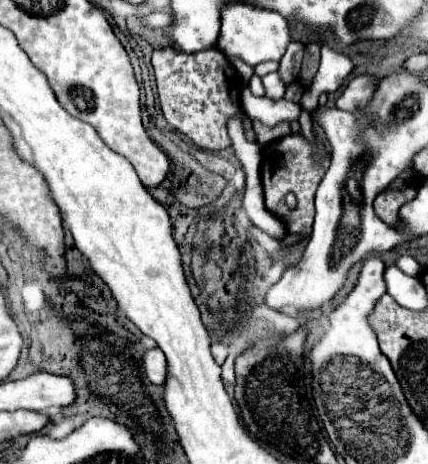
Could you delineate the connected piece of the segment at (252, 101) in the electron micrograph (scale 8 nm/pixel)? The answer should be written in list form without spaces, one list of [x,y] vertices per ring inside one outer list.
[[[248,86],[242,90],[240,102],[242,102],[244,112],[252,120],[256,120],[256,122],[260,122],[260,124],[264,124],[268,128],[274,128],[276,124],[280,124],[284,120],[296,120],[298,118],[298,112],[300,112],[294,102],[288,102],[284,98],[272,100],[268,96],[258,98],[258,96],[254,96],[250,92]]]

